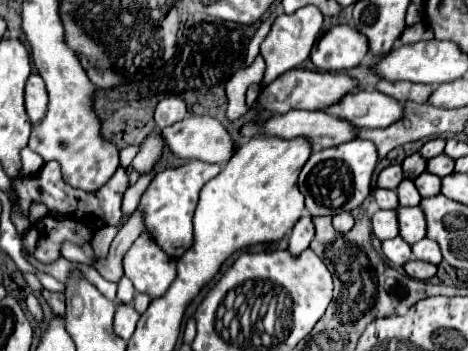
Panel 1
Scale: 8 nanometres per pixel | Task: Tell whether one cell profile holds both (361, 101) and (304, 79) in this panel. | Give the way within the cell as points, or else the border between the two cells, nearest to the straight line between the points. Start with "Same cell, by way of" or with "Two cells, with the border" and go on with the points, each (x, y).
Two cells, with the border (324, 111), (326, 108), (329, 108), (329, 105), (334, 105), (337, 101), (342, 100), (344, 96), (347, 96), (349, 93), (354, 92)

